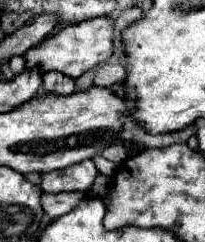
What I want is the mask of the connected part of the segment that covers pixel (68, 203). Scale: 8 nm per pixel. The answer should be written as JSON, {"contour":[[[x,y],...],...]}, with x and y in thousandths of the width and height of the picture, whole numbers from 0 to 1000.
{"contour":[[[215,798],[205,806],[205,855],[215,872],[273,905],[293,888],[341,880],[341,864],[361,864],[380,847],[380,831],[400,831],[420,806],[410,798]]]}

